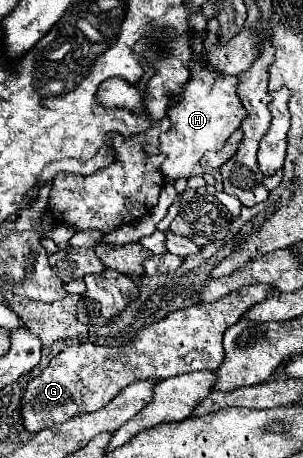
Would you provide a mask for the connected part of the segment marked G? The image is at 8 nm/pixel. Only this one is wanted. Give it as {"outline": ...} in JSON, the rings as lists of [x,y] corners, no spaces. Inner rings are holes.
{"outline":[[[267,284],[245,286],[241,292],[231,292],[213,304],[199,304],[171,312],[167,318],[139,330],[137,338],[121,346],[77,344],[57,354],[49,366],[29,382],[23,396],[23,424],[29,432],[39,432],[53,424],[61,424],[77,414],[93,412],[111,402],[125,386],[135,380],[155,378],[165,380],[195,370],[217,370],[223,354],[223,334],[227,328],[255,304],[273,296],[275,290]]]}

